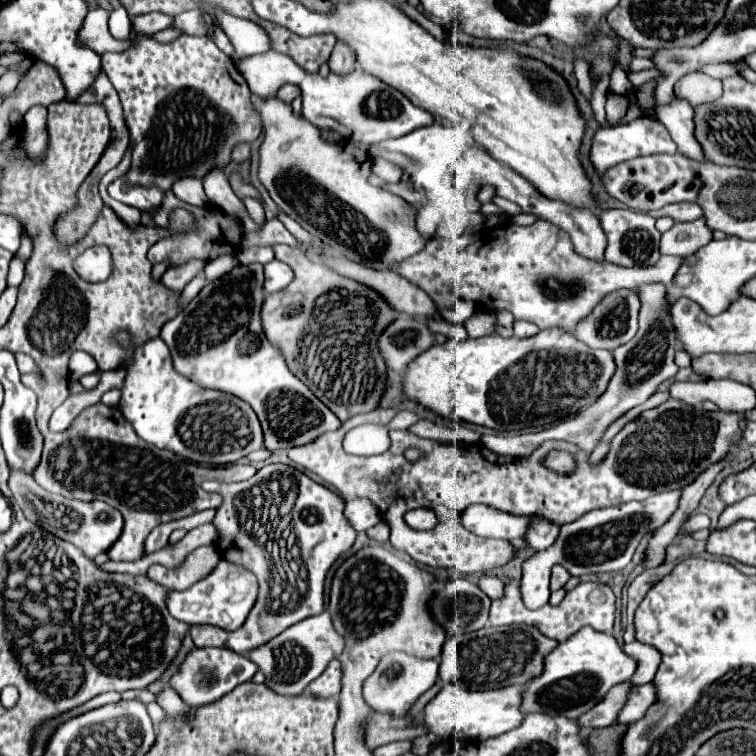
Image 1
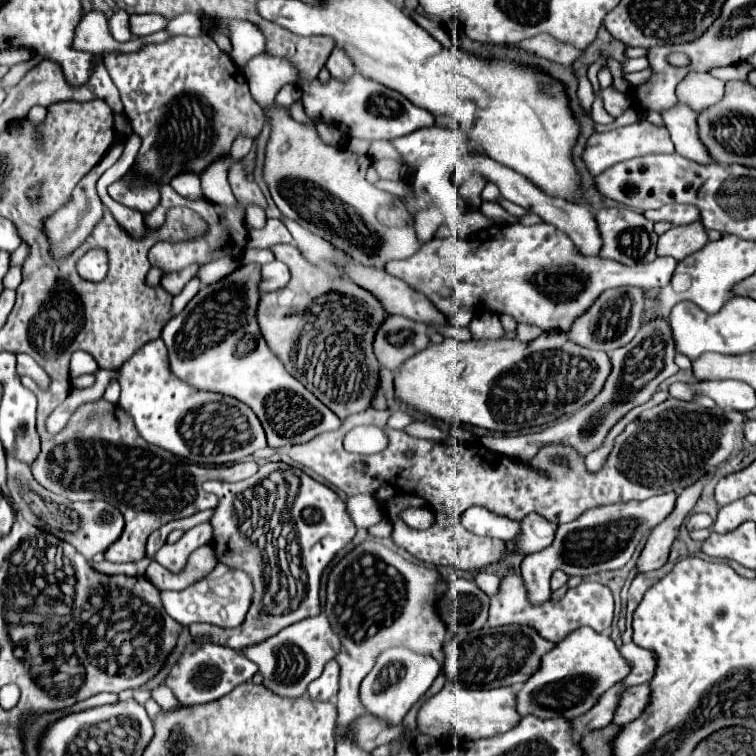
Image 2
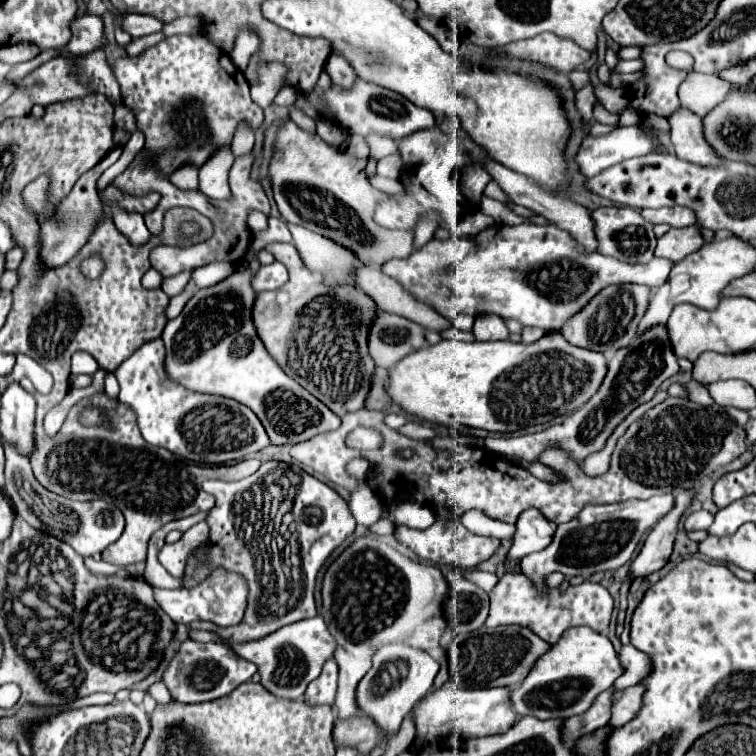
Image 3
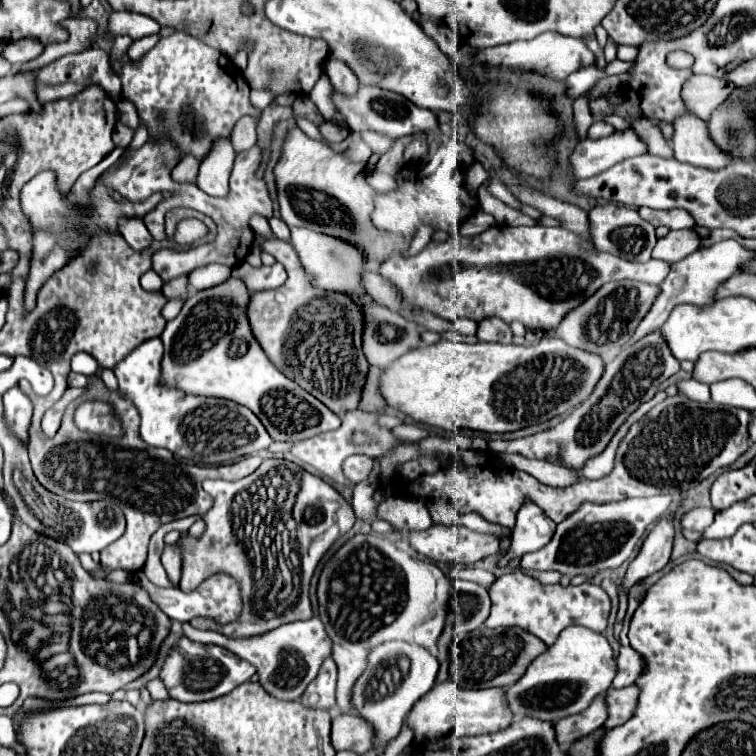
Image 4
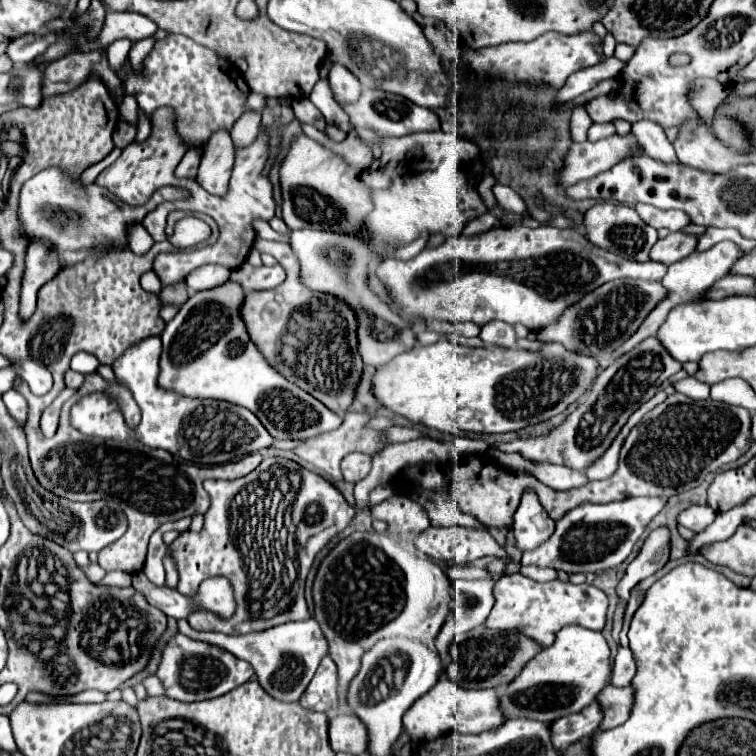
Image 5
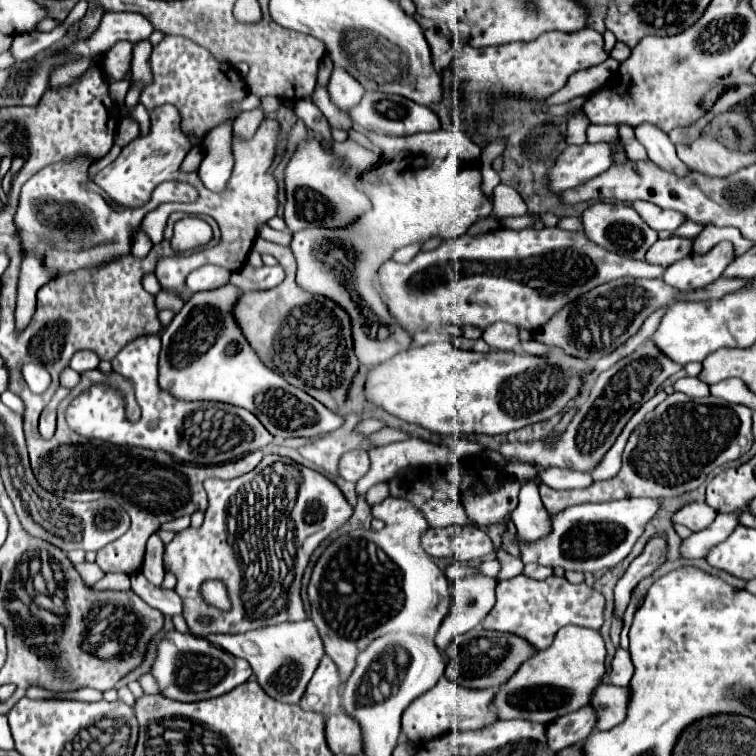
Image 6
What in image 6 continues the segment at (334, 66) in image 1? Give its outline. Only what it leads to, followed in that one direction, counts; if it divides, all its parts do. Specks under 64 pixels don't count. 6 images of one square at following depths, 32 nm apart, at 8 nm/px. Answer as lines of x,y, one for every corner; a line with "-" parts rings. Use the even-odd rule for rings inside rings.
334,68
332,78
326,88
328,88
332,104
346,114
350,114
350,110
360,102
364,94
364,88
352,76
348,76
344,68

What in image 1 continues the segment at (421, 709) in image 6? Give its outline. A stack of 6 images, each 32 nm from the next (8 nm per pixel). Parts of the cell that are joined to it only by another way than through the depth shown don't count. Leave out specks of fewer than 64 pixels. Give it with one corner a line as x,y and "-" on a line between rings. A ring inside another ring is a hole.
444,684
442,690
424,706
422,710
422,724
426,728
428,734
446,738
450,736
462,736
466,740
486,740
492,736
500,736
512,728
516,728
520,724
520,720
524,720
524,714
520,712
520,690
522,688
498,688
498,690
482,690
482,692
472,692
472,690
464,690
458,684

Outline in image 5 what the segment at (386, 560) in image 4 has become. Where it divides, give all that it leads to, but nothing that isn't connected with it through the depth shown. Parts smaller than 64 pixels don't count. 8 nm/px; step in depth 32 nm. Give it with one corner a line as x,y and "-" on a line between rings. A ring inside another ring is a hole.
354,532
342,540
338,540
328,554
318,564
314,584
312,584
312,600
314,600
314,612
312,618
320,624
322,634
328,642
328,656
338,666
338,698
340,704
344,704
344,690
348,688
348,680
352,680
356,668
360,668
360,656
376,644
376,640
382,640
386,636
410,636
416,640
422,640
426,644
434,644
434,638
442,624
446,622
450,608
452,608
452,592
450,592
450,580
440,570
438,564
434,564
430,558
422,554
412,554
406,548
402,548
396,538
386,532

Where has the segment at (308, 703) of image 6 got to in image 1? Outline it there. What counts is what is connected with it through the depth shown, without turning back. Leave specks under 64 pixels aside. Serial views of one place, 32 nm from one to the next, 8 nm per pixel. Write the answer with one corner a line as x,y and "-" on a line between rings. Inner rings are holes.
332,660
326,670
322,672
320,678
316,678
308,690
312,696
316,698
336,698
340,692
340,676
342,676
342,668
338,660

